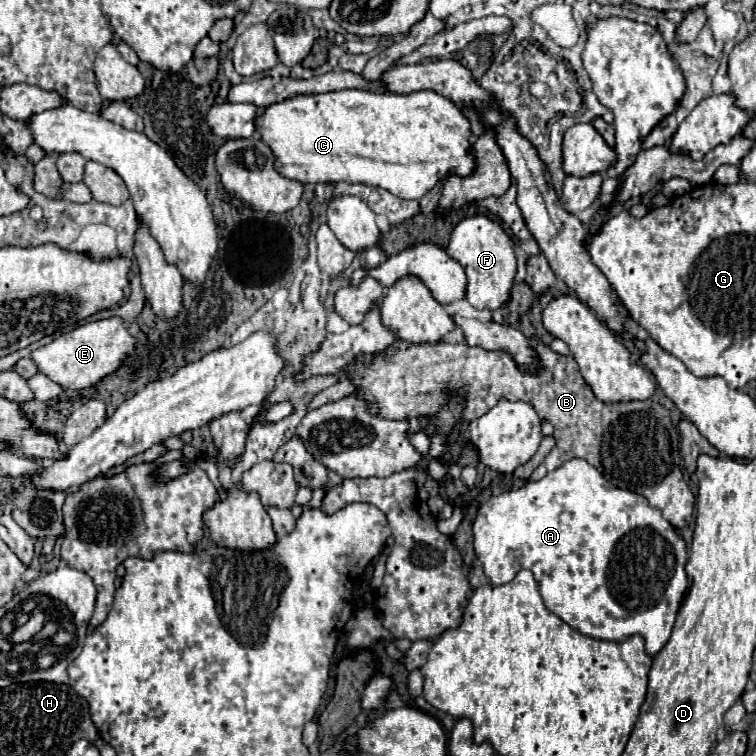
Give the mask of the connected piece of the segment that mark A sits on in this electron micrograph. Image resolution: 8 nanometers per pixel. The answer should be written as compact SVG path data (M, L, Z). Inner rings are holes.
M570 459L540 481L528 481L524 487L496 495L482 505L474 521L474 551L490 583L504 585L514 579L516 571L528 569L540 585L544 605L572 629L606 641L624 641L630 635L640 635L646 643L646 653L652 657L668 643L678 607L688 589L684 571L688 561L686 541L662 517L660 509L648 505L644 495L610 485L584 459Z

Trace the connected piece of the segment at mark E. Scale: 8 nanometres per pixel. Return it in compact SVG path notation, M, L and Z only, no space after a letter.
M108 317L102 321L92 321L86 325L80 325L60 337L56 337L52 343L38 347L32 351L32 361L36 363L38 371L48 375L54 383L58 383L64 389L86 389L112 371L116 371L122 361L134 351L136 339L126 331L120 317Z

